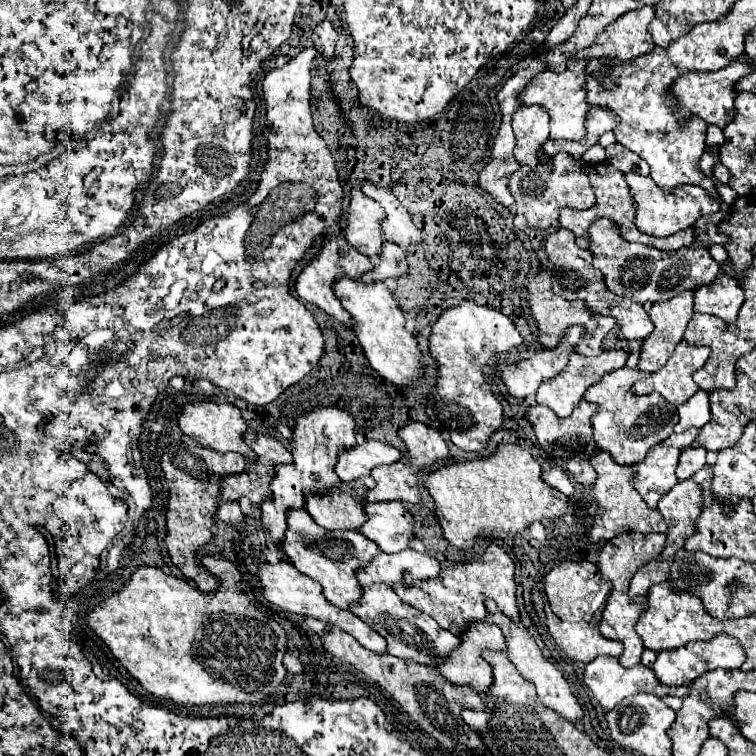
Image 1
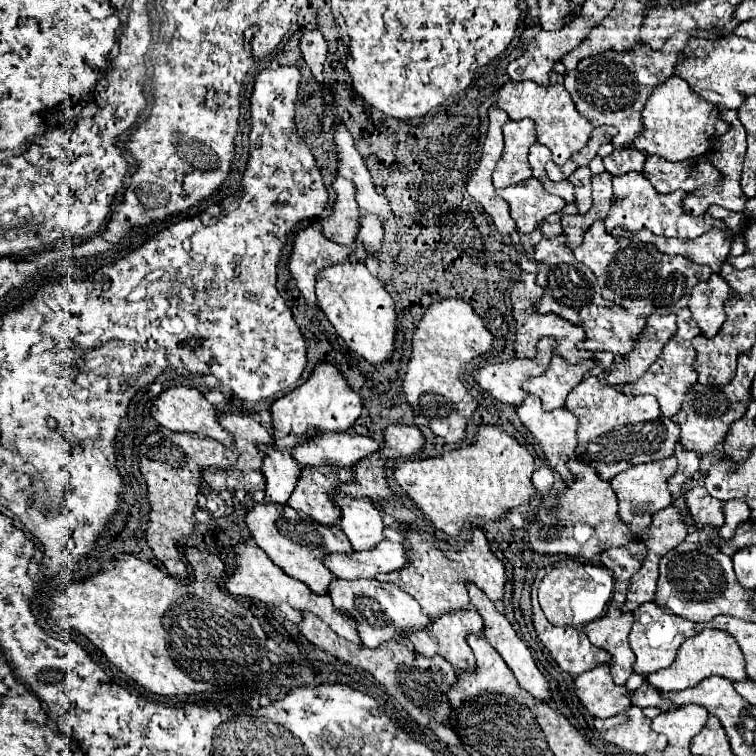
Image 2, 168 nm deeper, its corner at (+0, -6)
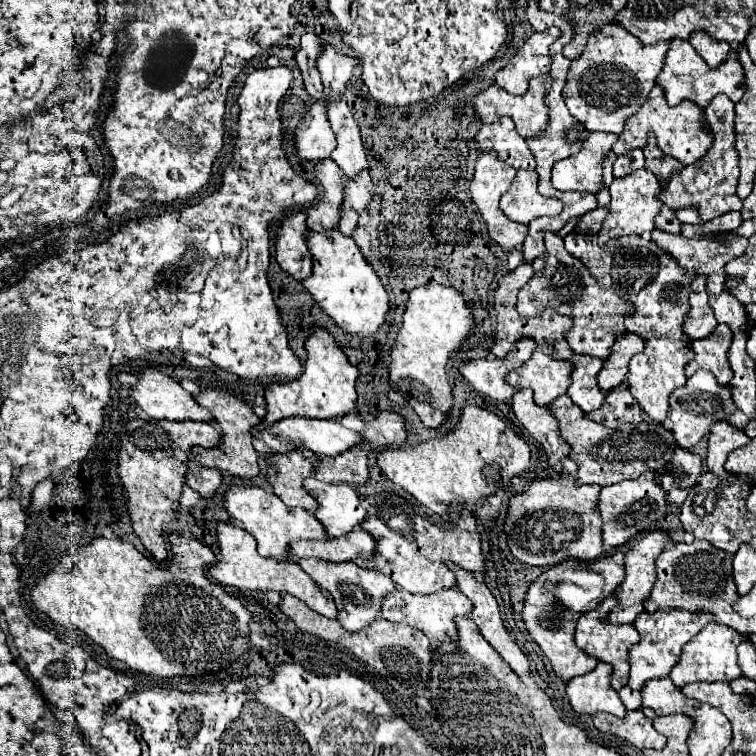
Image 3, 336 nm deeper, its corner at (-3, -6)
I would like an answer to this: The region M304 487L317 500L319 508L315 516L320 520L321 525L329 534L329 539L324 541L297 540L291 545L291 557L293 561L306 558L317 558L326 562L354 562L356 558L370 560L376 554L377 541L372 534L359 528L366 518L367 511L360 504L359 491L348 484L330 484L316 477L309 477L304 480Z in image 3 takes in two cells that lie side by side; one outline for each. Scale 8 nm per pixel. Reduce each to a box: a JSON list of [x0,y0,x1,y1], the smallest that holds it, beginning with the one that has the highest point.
[[304,477,367,538],[291,528,377,562]]

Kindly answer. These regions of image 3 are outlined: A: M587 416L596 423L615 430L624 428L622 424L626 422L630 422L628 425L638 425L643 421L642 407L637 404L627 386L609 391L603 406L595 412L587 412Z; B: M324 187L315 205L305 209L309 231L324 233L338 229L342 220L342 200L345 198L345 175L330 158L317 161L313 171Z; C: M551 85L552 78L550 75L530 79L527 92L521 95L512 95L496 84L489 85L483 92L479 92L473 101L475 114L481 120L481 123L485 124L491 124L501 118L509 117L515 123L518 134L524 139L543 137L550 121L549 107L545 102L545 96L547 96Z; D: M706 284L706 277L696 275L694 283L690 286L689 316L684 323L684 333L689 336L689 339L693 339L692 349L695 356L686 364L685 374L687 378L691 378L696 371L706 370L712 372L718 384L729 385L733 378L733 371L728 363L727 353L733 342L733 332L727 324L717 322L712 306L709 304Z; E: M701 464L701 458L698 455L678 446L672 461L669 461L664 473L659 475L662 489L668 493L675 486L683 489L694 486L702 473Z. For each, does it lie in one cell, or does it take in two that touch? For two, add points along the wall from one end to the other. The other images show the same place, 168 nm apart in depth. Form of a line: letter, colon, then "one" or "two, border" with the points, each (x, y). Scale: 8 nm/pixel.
A: one
B: one
C: one
D: two, border (718, 322), (709, 335), (693, 340)
E: one

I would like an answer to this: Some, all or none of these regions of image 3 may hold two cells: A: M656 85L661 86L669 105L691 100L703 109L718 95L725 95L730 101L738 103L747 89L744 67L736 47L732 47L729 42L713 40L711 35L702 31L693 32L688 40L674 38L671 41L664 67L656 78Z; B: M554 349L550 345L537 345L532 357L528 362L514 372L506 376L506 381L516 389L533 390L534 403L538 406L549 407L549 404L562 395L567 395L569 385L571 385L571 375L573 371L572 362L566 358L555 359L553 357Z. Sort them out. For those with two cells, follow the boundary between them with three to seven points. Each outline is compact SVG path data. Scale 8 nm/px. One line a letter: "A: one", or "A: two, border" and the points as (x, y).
A: two, border (688, 40), (695, 51), (710, 66), (721, 63), (732, 47)
B: one

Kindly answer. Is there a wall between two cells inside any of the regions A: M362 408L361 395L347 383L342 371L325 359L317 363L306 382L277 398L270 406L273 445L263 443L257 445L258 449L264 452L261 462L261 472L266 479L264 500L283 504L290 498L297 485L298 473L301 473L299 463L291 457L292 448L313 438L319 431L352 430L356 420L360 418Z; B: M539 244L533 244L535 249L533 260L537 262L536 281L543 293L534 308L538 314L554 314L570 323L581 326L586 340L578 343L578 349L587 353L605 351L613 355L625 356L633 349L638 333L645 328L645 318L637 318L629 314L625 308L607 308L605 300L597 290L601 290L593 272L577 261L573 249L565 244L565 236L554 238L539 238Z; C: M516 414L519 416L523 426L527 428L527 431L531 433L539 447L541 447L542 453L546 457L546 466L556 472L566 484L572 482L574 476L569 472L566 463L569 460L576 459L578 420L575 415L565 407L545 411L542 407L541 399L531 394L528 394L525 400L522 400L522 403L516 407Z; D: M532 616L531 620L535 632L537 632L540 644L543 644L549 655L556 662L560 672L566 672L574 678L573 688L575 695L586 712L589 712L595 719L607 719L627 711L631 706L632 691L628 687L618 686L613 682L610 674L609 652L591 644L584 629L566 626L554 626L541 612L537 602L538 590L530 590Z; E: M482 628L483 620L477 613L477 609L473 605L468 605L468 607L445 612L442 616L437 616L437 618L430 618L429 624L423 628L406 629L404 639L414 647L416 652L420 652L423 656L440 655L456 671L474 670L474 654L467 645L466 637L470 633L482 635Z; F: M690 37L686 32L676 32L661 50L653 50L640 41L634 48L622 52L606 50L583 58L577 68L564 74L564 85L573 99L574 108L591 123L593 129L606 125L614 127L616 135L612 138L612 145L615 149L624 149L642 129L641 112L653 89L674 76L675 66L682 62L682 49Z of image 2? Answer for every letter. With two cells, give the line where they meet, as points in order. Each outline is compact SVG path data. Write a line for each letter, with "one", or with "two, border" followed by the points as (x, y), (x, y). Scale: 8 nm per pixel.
A: one
B: one
C: one
D: two, border (607, 664), (600, 663), (573, 677)
E: one
F: one

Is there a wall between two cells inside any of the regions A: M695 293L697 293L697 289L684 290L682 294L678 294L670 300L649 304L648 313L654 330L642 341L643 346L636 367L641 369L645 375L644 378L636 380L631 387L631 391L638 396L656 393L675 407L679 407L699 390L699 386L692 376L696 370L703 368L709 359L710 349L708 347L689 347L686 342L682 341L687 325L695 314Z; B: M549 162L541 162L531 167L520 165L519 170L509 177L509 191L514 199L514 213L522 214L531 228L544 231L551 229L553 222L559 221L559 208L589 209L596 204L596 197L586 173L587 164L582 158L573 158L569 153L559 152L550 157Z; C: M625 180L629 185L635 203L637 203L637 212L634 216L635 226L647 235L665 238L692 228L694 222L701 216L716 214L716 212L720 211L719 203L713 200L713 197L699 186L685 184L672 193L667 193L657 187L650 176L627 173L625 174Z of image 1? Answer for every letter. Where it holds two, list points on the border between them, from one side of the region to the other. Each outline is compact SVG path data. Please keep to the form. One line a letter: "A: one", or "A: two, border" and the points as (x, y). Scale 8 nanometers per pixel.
A: two, border (681, 340), (674, 347), (671, 355), (663, 365), (645, 374)
B: one
C: one

